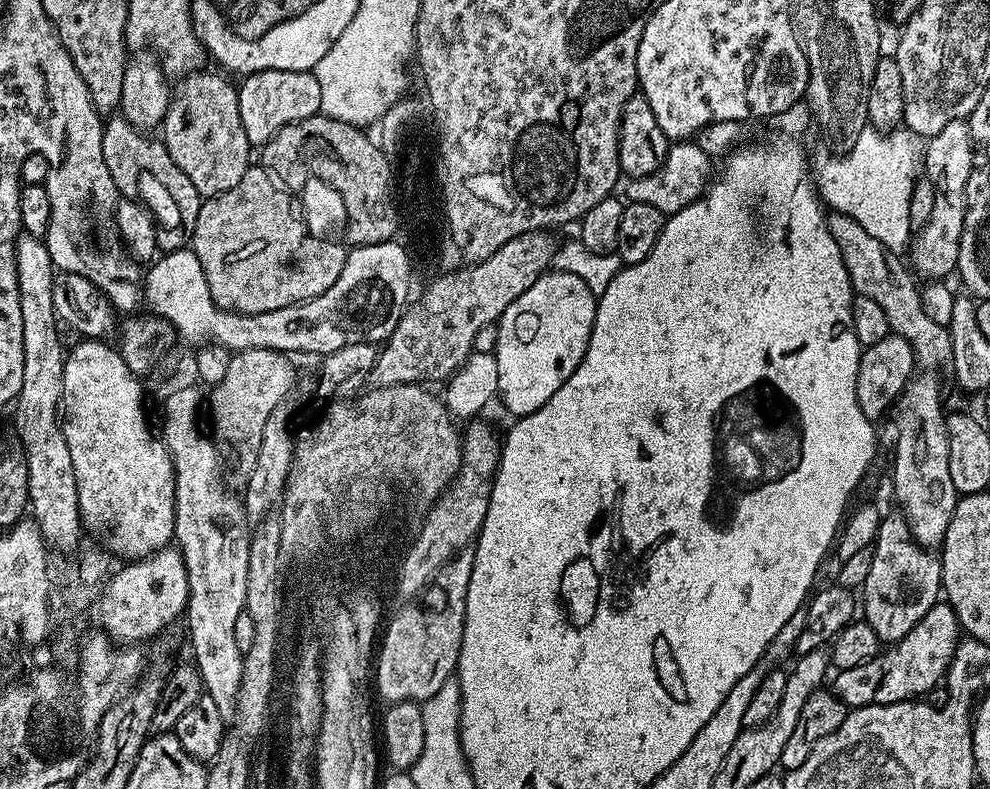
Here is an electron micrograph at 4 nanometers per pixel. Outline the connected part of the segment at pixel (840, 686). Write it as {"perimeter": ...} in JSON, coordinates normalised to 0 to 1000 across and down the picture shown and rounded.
{"perimeter":[[[947,763],[935,773],[935,783],[909,811],[894,820],[879,839],[871,844],[847,848],[840,875],[858,897],[875,894],[905,892],[907,888],[926,886],[936,881],[952,863],[958,845],[963,845],[968,826],[972,797],[966,776],[956,763]]]}

